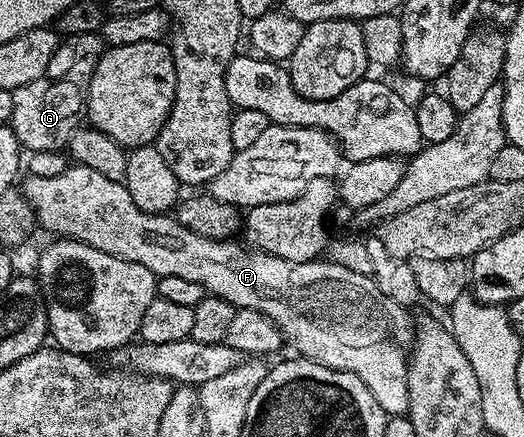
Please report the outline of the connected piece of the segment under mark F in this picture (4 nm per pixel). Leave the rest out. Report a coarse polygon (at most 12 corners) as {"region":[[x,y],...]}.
{"region":[[73,163],[22,191],[53,237],[263,312],[303,359],[407,413],[409,309],[134,206]]}

